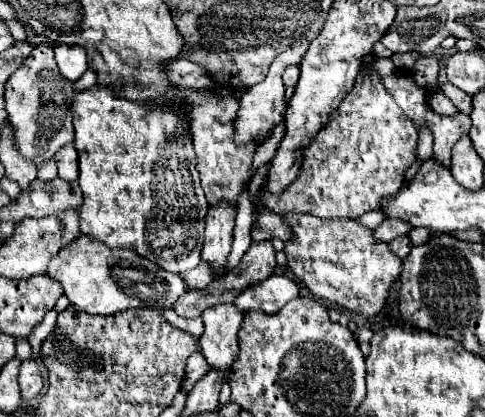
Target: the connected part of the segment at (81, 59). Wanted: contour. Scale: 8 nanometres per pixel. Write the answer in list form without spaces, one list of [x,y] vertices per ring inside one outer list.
[[[58,44],[54,48],[54,54],[56,54],[56,64],[60,68],[60,74],[72,82],[76,82],[88,68],[86,50],[82,46]]]

